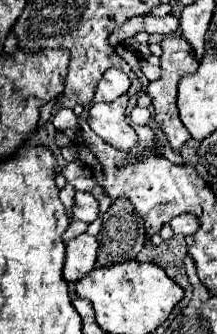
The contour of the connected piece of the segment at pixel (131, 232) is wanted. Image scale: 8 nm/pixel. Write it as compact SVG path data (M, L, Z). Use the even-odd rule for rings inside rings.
M117 199L103 215L103 225L97 235L99 257L97 267L129 261L143 249L147 235L141 227L141 217L133 211L127 199Z

